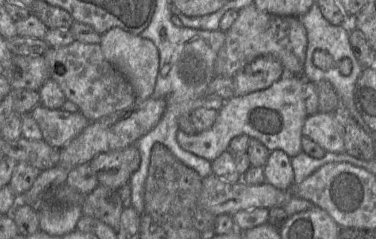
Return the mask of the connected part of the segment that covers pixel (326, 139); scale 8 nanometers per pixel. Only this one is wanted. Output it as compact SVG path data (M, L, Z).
M318 112L308 116L302 134L320 145L326 152L345 153L344 128L334 112Z

